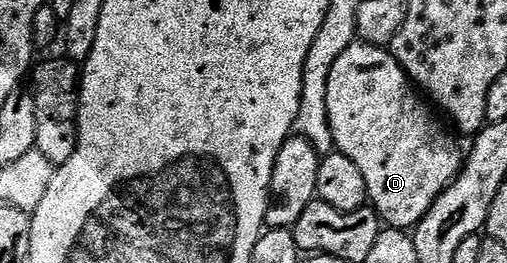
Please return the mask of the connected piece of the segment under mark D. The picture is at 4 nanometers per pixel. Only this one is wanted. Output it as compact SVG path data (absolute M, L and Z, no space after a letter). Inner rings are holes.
M355 41L340 53L340 57L336 57L332 73L328 73L328 121L332 125L336 150L360 168L364 185L368 185L369 206L377 211L379 220L390 229L417 227L436 197L440 197L442 190L457 177L464 162L463 148L458 148L457 141L446 132L447 124L415 90L396 57L384 47Z

